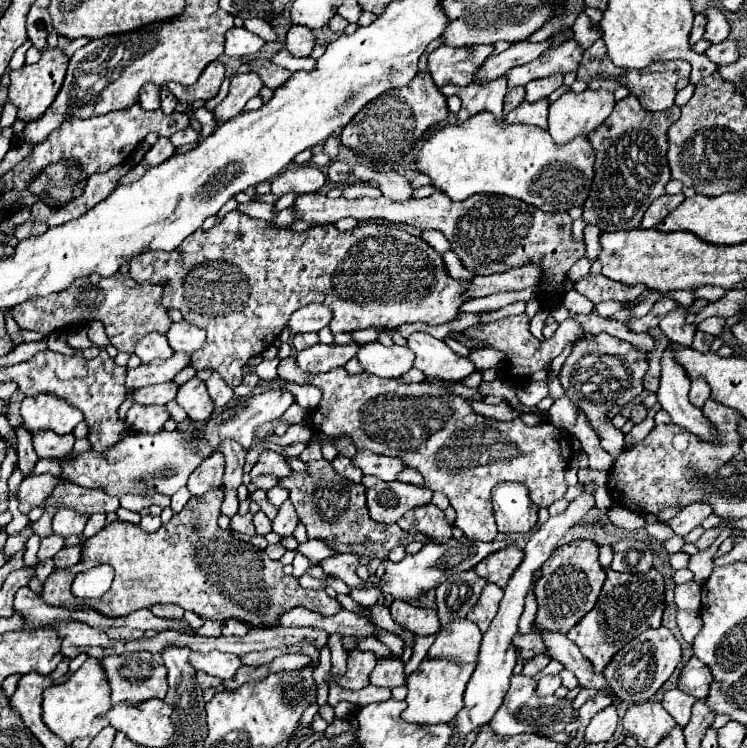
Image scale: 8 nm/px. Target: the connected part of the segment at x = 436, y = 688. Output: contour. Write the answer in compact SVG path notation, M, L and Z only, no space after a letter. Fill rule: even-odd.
M422 660L422 664L408 676L408 696L406 696L406 704L408 708L404 710L402 718L406 722L412 722L412 724L436 724L436 722L452 722L454 716L462 710L464 706L464 690L466 690L466 684L474 672L476 664L460 664L460 662L452 662L452 660Z

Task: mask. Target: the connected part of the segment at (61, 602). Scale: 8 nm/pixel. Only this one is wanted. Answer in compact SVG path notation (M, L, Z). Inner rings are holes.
M222 488L192 496L180 514L174 514L170 522L162 524L160 530L152 534L136 524L120 520L108 524L102 532L84 542L80 564L54 570L46 578L42 598L50 606L94 608L108 618L128 616L140 608L152 608L154 604L178 604L204 620L226 622L234 618L250 628L276 628L280 626L280 616L296 606L304 606L322 616L334 616L342 610L342 606L328 598L324 590L306 590L298 584L298 578L286 576L280 560L268 558L266 552L262 558L262 550L238 540L230 530L218 528L222 500ZM98 564L110 564L114 568L116 576L112 588L98 600L78 602L70 592L74 576L84 572L84 568Z

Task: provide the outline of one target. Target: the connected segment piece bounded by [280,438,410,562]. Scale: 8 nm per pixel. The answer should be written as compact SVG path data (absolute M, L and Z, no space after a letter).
M312 438L302 452L300 460L308 464L308 472L298 474L292 472L290 478L282 478L280 486L290 490L290 500L298 512L298 518L306 526L308 538L316 538L326 542L332 550L338 552L358 552L362 558L378 558L384 562L394 546L406 546L408 534L404 534L396 524L384 526L372 522L366 506L366 492L362 484L348 482L348 478L340 478L334 472L332 464L326 462L320 454L320 440Z

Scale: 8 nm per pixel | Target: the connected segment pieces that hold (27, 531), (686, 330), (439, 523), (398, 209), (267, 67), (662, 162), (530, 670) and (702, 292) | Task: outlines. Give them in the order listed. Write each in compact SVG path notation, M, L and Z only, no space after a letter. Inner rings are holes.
M26 526L22 532L18 532L18 534L14 534L14 536L8 536L8 542L6 542L6 546L4 546L4 552L6 552L8 556L16 554L20 548L24 548L26 540L28 540L32 534L34 534L34 530L32 530L30 526Z
M678 306L672 312L668 312L668 316L664 316L664 320L660 322L660 330L672 342L682 344L682 346L690 346L694 340L694 332L696 332L696 324L688 324L686 316L688 316L688 310Z
M434 504L408 510L408 514L404 514L398 524L402 530L410 534L424 534L436 544L446 544L448 540L452 540L452 524L446 520L444 512Z
M320 192L302 194L294 204L302 220L314 220L318 224L332 224L334 220L352 216L356 220L386 220L392 224L408 224L418 230L440 230L448 242L450 250L460 258L464 268L476 276L500 274L522 264L534 264L542 268L542 284L538 284L536 298L544 308L552 308L562 300L562 284L568 270L586 252L584 244L572 236L572 218L568 212L542 212L522 200L496 194L474 194L468 200L454 202L444 192L434 192L430 198L394 202L390 198L328 198Z
M252 60L252 62L248 62L248 64L250 64L252 70L256 70L256 72L260 74L260 78L264 80L264 84L266 84L270 90L280 88L280 86L292 76L290 70L286 70L286 68L282 68L282 66L276 66L276 64L272 64L270 60Z
M632 94L616 102L608 120L588 136L596 152L596 162L590 194L582 206L582 220L586 224L598 226L602 232L618 232L640 226L648 206L666 194L664 186L670 182L670 168L666 160L668 128L678 118L678 106L664 112L650 112L644 110Z
M540 654L524 665L522 674L533 677L535 674L543 670L550 661L551 658L548 655Z
M704 286L704 288L700 288L700 290L694 290L694 294L696 294L696 298L706 298L708 302L716 302L716 300L722 298L724 290L714 288L714 286Z

